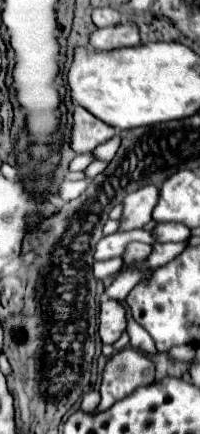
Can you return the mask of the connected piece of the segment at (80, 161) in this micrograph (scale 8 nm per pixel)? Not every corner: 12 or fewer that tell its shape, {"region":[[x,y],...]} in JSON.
{"region":[[93,152],[77,154],[69,164],[71,170],[85,170],[95,162]]}

